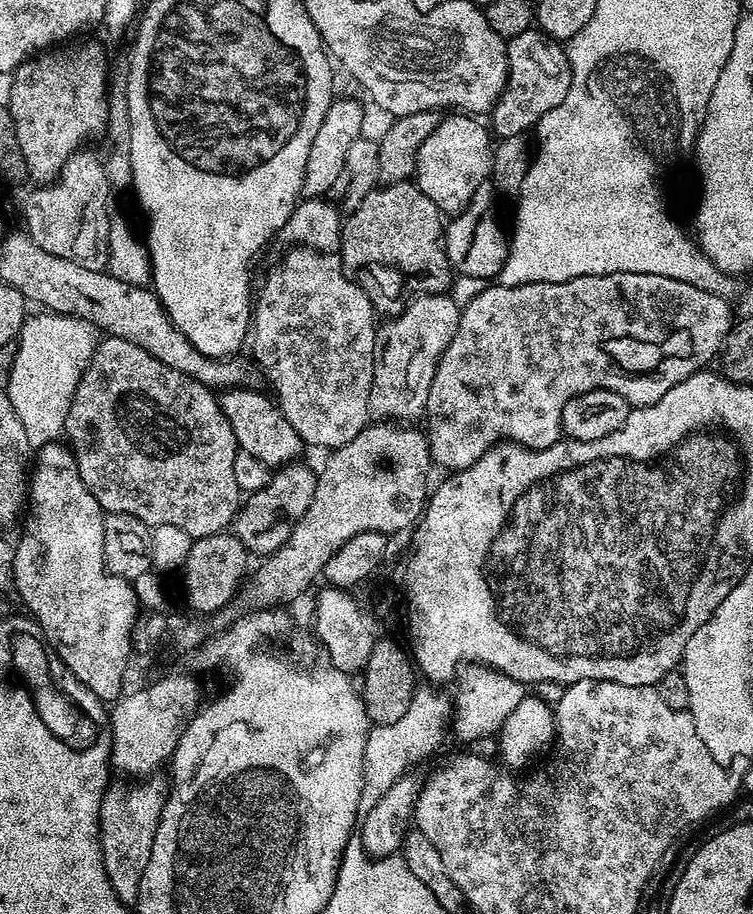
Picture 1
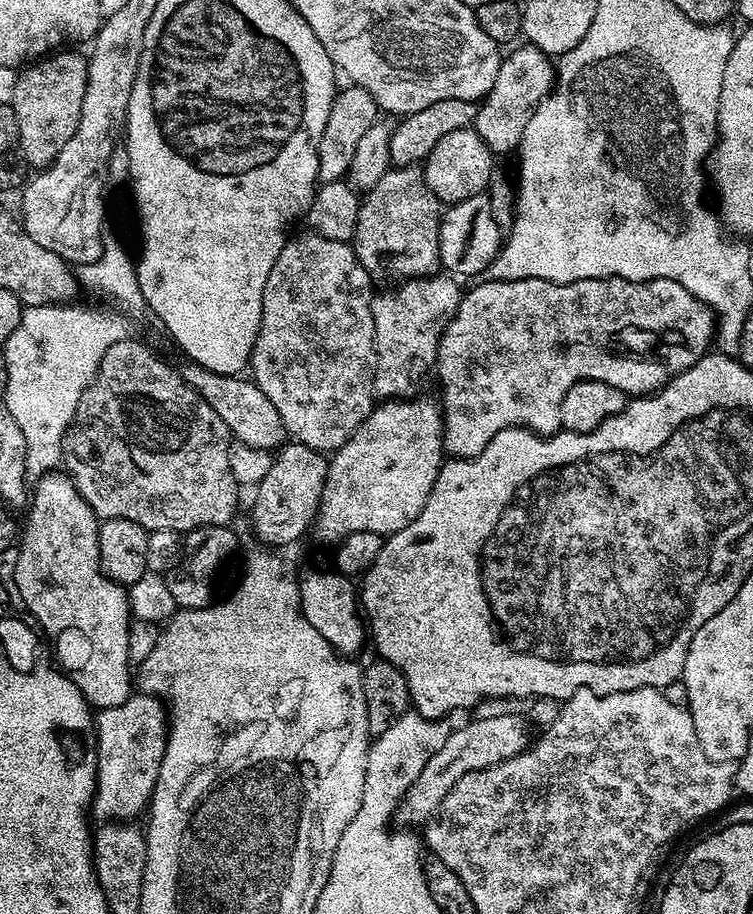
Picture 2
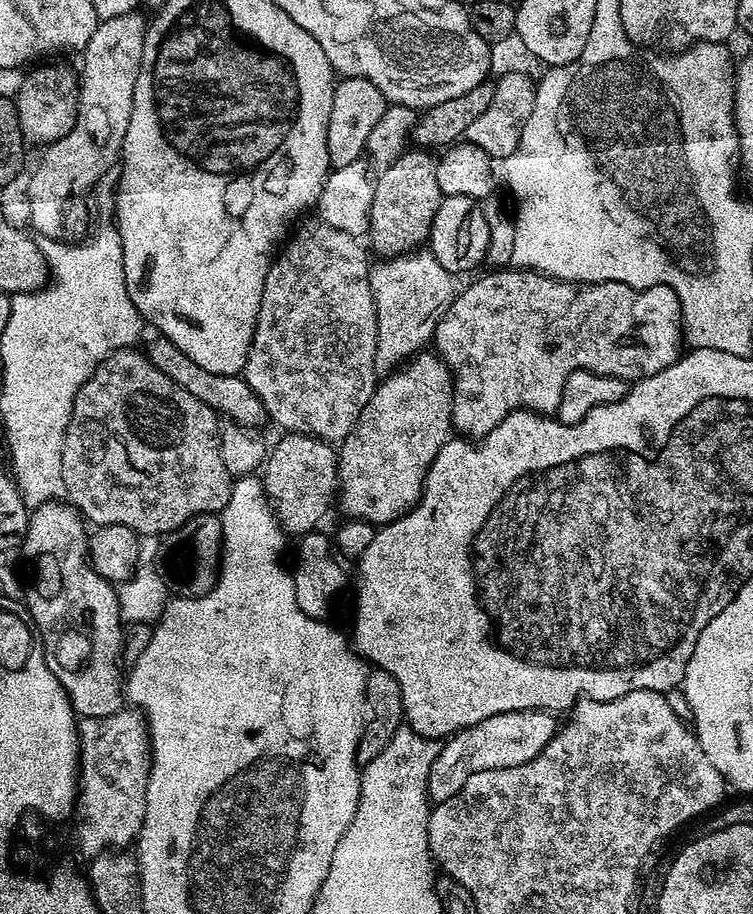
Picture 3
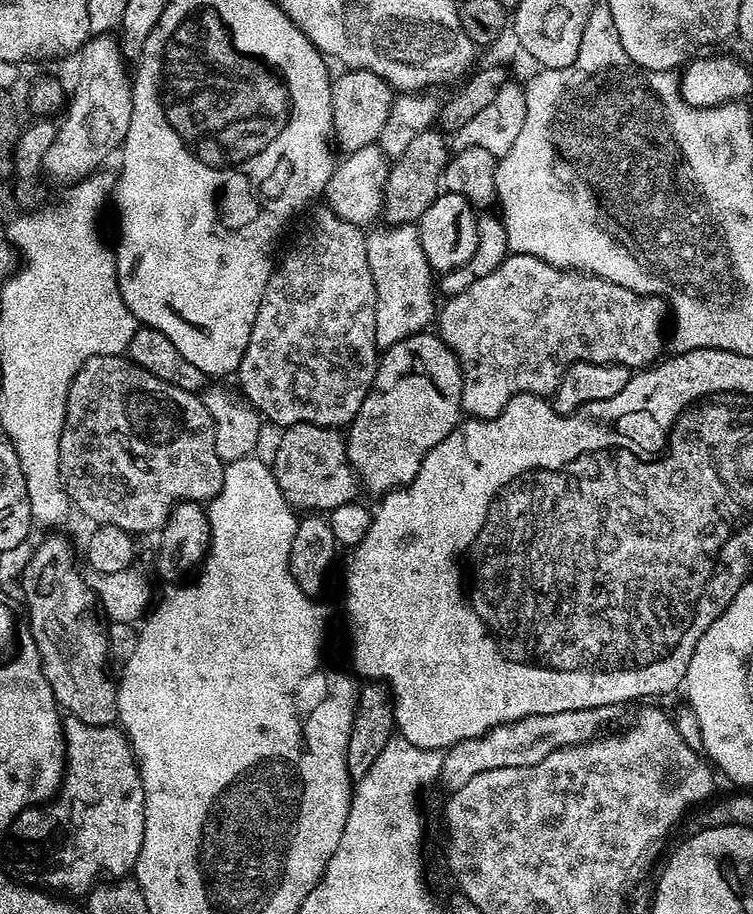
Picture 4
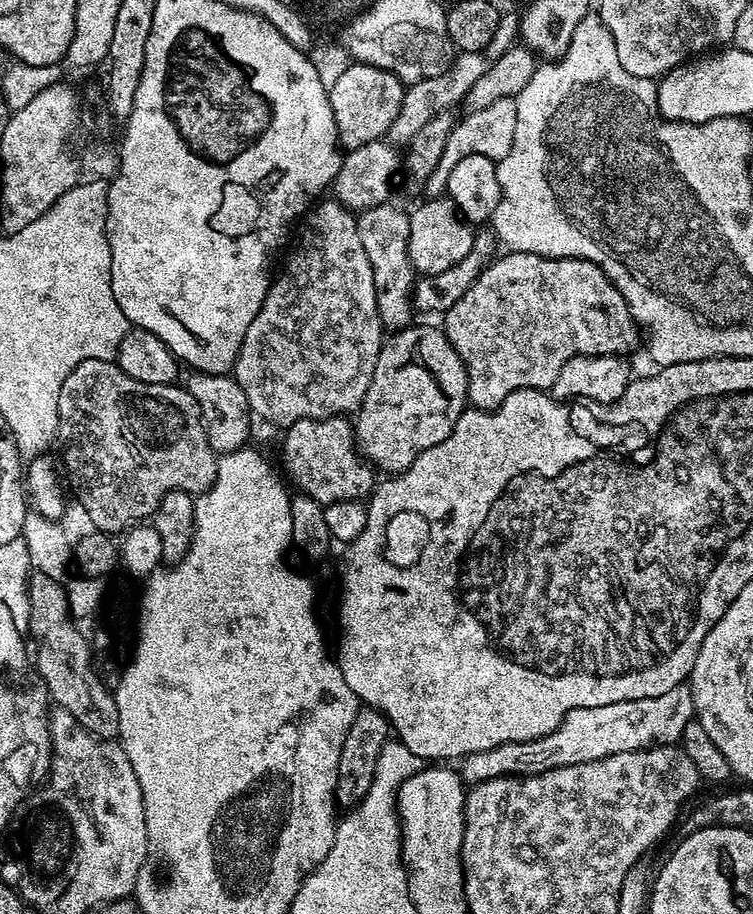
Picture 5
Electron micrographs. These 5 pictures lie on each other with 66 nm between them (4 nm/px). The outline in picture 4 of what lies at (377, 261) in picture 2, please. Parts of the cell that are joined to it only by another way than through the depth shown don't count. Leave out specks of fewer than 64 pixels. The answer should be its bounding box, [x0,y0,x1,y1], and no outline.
[383,130,450,225]

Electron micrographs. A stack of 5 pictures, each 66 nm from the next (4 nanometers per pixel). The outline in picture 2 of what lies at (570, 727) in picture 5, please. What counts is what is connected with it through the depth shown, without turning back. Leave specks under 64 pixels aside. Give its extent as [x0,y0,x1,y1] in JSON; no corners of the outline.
[403,714,530,814]

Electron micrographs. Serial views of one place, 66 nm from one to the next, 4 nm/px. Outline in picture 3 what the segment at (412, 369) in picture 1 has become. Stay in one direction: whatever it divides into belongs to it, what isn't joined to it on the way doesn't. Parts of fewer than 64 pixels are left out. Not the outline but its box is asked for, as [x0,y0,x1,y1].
[368,248,456,376]

